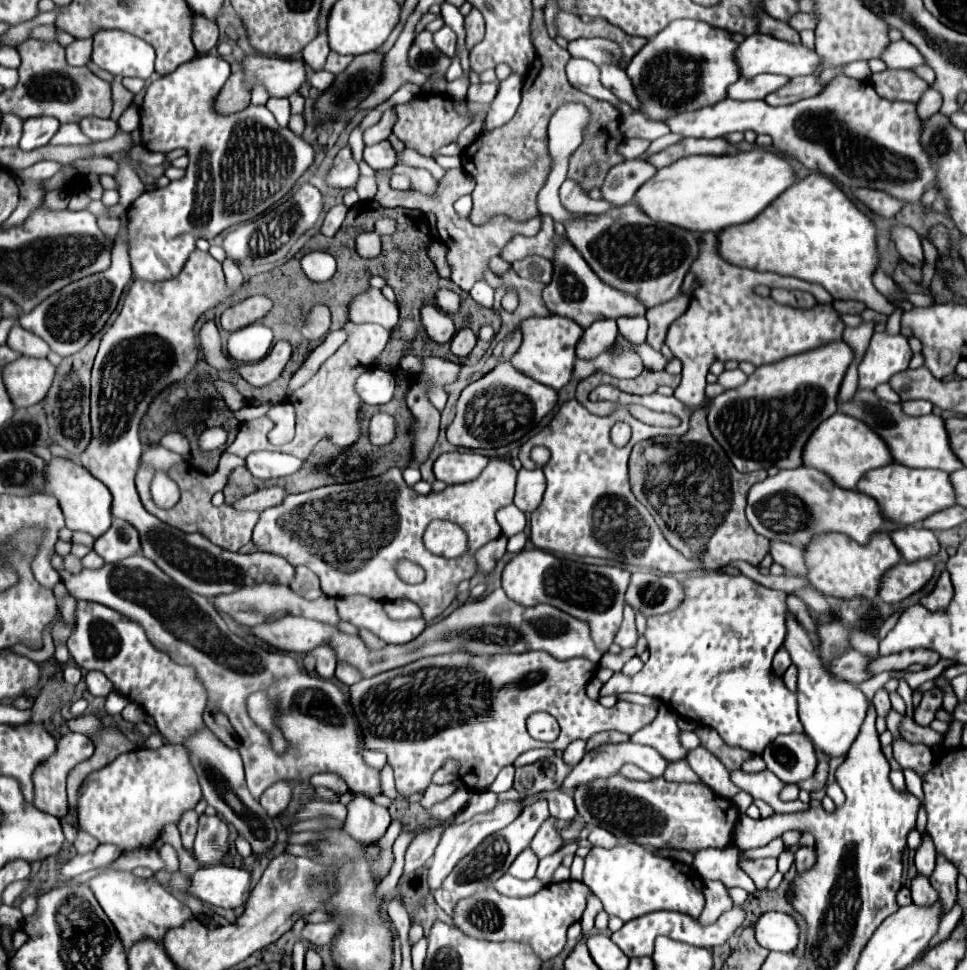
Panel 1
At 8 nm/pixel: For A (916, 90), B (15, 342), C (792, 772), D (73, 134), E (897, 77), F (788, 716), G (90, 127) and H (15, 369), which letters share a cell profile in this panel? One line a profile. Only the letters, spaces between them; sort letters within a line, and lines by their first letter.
A E
B
C
D
F
G
H

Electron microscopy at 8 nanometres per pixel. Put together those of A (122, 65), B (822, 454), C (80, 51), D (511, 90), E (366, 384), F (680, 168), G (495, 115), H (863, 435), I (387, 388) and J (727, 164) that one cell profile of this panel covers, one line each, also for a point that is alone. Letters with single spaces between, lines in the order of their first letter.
A
B H
C
D G
E I
F J

